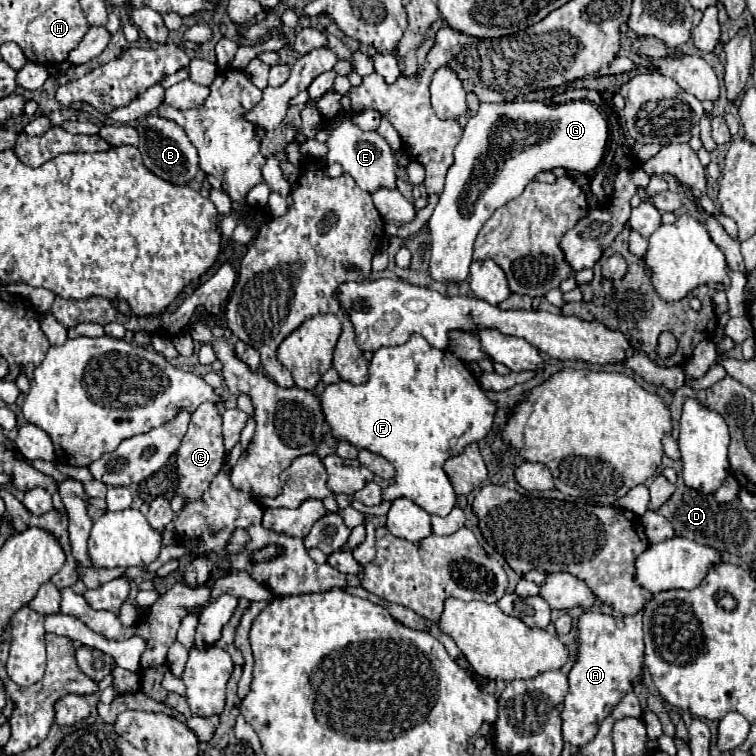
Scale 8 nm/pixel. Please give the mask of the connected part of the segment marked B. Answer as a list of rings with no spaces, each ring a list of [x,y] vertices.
[[[143,116],[137,120],[135,130],[141,136],[139,142],[139,152],[143,158],[143,164],[149,172],[153,172],[155,176],[171,182],[171,184],[179,184],[179,186],[187,186],[197,170],[199,170],[199,154],[195,150],[195,146],[189,142],[187,134],[183,132],[183,128],[179,128],[173,120],[165,120],[161,116]]]

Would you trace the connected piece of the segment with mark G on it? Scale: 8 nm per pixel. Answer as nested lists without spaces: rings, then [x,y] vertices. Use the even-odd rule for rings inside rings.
[[[527,100],[511,104],[481,104],[479,112],[471,116],[463,128],[463,136],[455,146],[455,162],[447,172],[445,190],[439,196],[439,204],[435,206],[435,212],[429,220],[429,228],[433,230],[433,248],[429,262],[431,276],[439,282],[463,282],[469,276],[475,238],[481,226],[493,216],[497,208],[523,194],[525,186],[539,172],[565,168],[585,174],[595,170],[603,158],[605,144],[607,122],[599,114],[599,110],[585,100],[565,104],[545,104]],[[499,118],[500,123],[505,123],[506,118],[521,122],[547,122],[547,126],[533,124],[541,132],[541,144],[512,152],[511,145],[502,140],[499,130],[496,129]],[[488,158],[489,173],[484,171]],[[482,182],[485,184],[483,189]]]

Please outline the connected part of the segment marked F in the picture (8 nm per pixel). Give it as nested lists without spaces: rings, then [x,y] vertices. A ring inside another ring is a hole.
[[[413,334],[405,344],[379,348],[373,354],[369,380],[365,384],[353,386],[351,382],[341,380],[337,384],[325,386],[321,394],[321,410],[337,442],[347,440],[355,448],[371,450],[395,466],[395,482],[383,490],[383,500],[389,502],[405,496],[429,514],[447,516],[455,506],[457,496],[447,474],[443,472],[443,462],[449,456],[463,452],[467,444],[481,440],[491,430],[495,404],[485,396],[473,372],[453,352],[433,348],[423,336]]]

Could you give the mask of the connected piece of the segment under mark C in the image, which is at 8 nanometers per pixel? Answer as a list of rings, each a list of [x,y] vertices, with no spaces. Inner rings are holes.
[[[203,402],[193,414],[189,422],[189,430],[183,436],[183,442],[175,454],[177,458],[177,488],[175,494],[185,500],[185,504],[195,502],[203,496],[211,480],[217,476],[221,470],[225,456],[225,446],[223,446],[223,436],[221,436],[221,414],[213,402]]]

